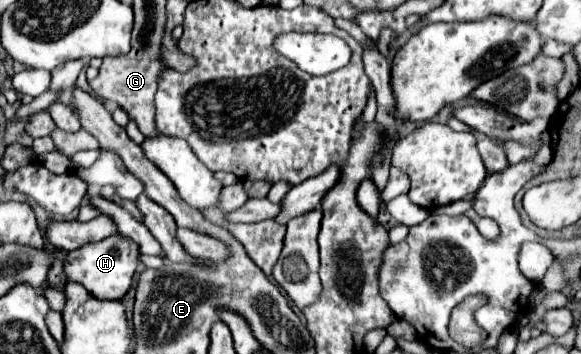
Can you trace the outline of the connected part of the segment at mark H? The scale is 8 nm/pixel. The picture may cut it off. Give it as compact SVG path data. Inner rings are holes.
M115 234L95 244L85 244L75 252L67 252L63 272L69 282L81 284L97 300L121 300L131 288L131 280L139 262L139 248L133 240Z

